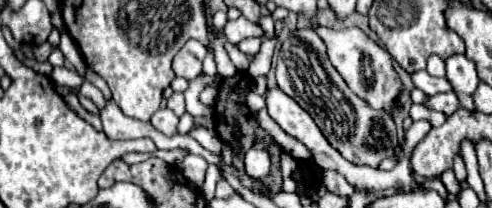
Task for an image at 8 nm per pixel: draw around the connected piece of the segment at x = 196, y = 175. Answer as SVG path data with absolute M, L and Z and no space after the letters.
M189 154L178 166L190 186L200 188L204 182L208 163L203 157Z

